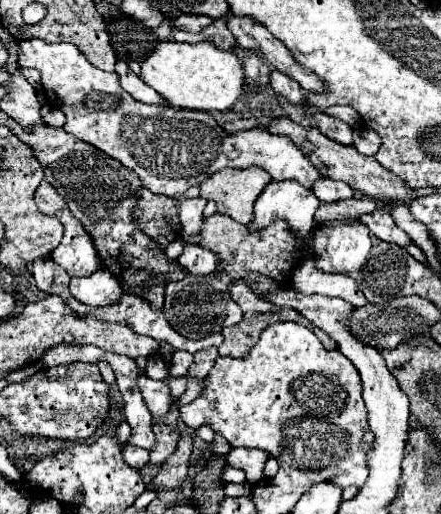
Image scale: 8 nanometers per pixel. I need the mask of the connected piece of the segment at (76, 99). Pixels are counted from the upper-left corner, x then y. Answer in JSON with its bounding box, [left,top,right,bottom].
[19,40,321,246]

